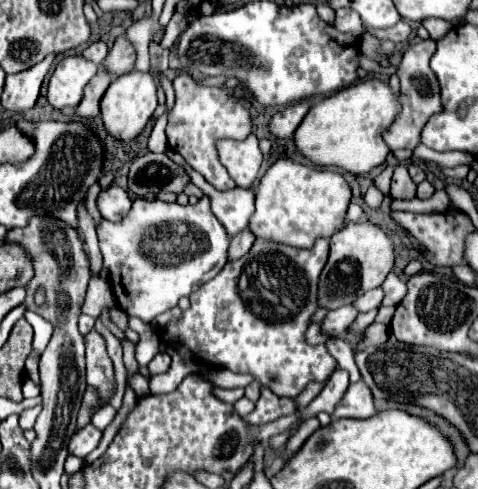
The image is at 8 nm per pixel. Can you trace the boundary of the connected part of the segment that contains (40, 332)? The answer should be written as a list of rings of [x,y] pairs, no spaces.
[[[30,310],[24,312],[24,318],[26,318],[26,320],[32,324],[32,328],[34,328],[32,350],[38,352],[38,354],[42,354],[44,348],[46,348],[46,344],[48,344],[48,340],[50,340],[50,336],[52,336],[52,326],[50,326],[48,320],[44,320],[42,316],[38,316],[36,312],[30,312]]]

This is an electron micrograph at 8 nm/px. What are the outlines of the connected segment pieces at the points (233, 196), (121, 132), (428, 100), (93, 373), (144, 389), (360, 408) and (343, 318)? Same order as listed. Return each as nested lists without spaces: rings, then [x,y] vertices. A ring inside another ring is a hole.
[[[184,166],[186,172],[192,176],[192,182],[210,198],[212,214],[222,222],[228,236],[236,236],[244,228],[248,228],[248,222],[254,214],[254,192],[246,188],[232,188],[232,190],[216,190],[208,182],[202,180],[198,172]]]
[[[130,72],[130,74],[124,74],[124,76],[112,80],[112,84],[108,86],[106,94],[100,100],[100,114],[102,114],[104,128],[112,138],[116,138],[120,142],[132,142],[146,128],[156,106],[158,106],[156,84],[154,84],[152,76],[146,72]]]
[[[422,40],[420,44],[410,46],[404,52],[404,58],[398,66],[398,78],[400,78],[400,114],[396,116],[396,120],[392,122],[392,128],[388,128],[384,132],[384,142],[388,144],[388,148],[400,150],[400,148],[410,148],[414,150],[420,144],[420,128],[426,124],[426,120],[440,112],[442,102],[440,102],[440,88],[438,88],[438,78],[436,74],[430,70],[430,58],[436,52],[436,42],[434,40]]]
[[[90,330],[84,336],[84,342],[86,342],[86,380],[90,386],[98,390],[102,406],[106,406],[114,388],[114,370],[112,360],[108,358],[106,352],[106,342],[96,330]]]
[[[140,372],[132,374],[132,378],[128,378],[128,384],[134,388],[134,392],[136,392],[136,396],[138,396],[138,398],[142,398],[142,396],[148,396],[148,394],[150,394],[150,390],[148,390],[148,378],[146,378],[146,376],[142,376]]]
[[[360,380],[356,384],[350,384],[342,402],[336,408],[336,418],[358,418],[366,420],[376,414],[374,408],[374,398],[368,386]]]
[[[342,306],[342,308],[336,308],[336,310],[330,310],[324,320],[322,320],[322,334],[330,334],[330,336],[338,336],[342,338],[344,332],[348,330],[348,326],[354,322],[354,318],[358,316],[356,308],[354,306]]]

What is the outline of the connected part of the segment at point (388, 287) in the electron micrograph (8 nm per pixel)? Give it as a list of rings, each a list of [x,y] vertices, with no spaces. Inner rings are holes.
[[[393,271],[387,275],[381,287],[385,294],[381,303],[383,306],[397,306],[407,292],[406,282],[402,281]]]

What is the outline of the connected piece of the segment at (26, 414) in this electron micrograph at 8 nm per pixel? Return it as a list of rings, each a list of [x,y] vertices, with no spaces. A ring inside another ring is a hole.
[[[34,406],[30,410],[24,410],[20,414],[20,428],[22,430],[28,430],[28,428],[34,428],[34,422],[36,422],[36,416],[40,414],[40,406]],[[28,422],[28,424],[26,424]]]

